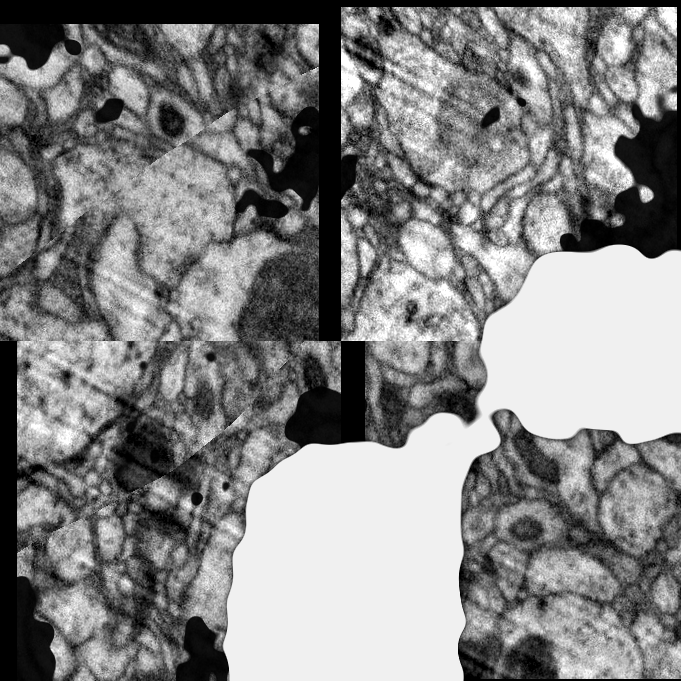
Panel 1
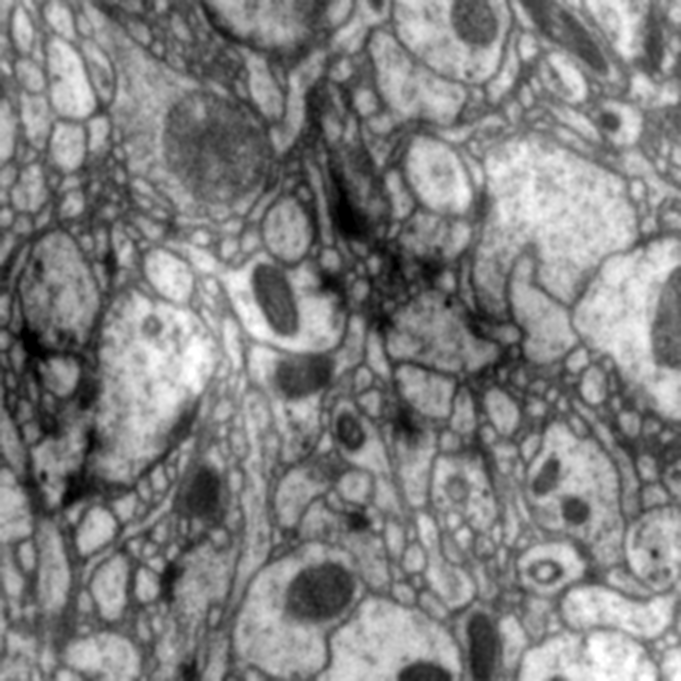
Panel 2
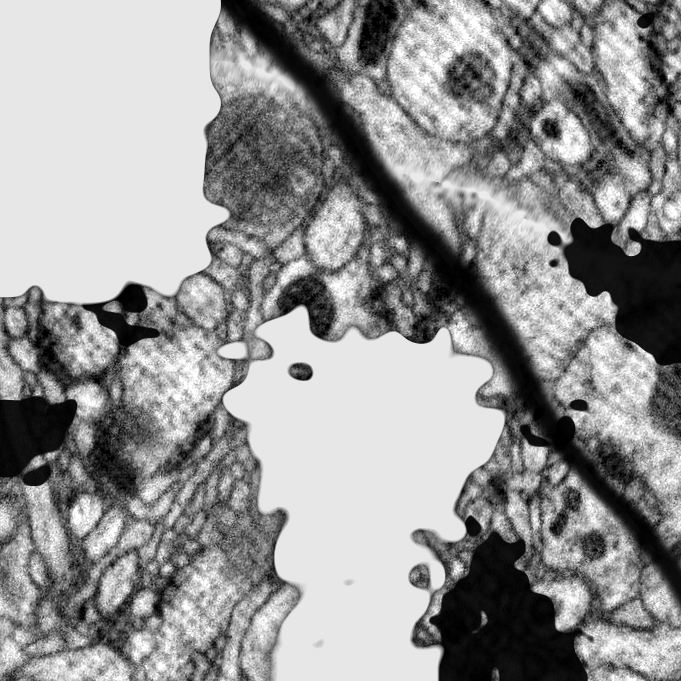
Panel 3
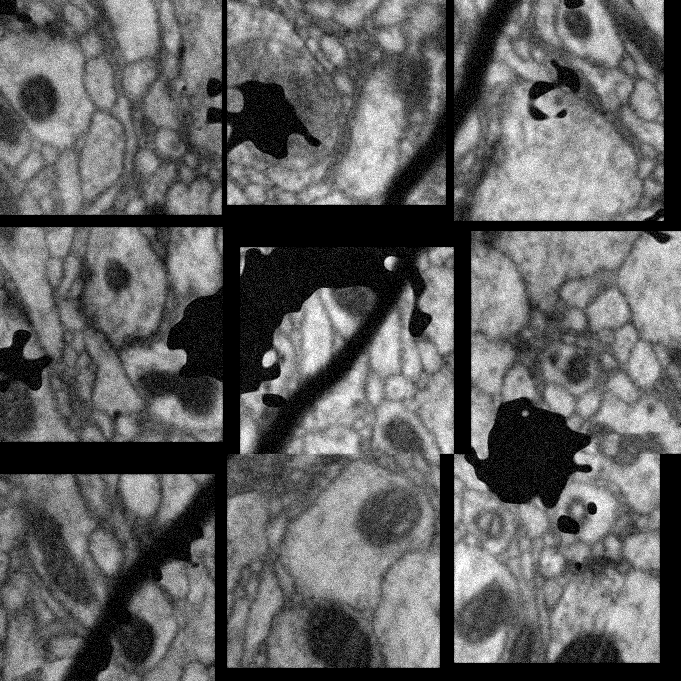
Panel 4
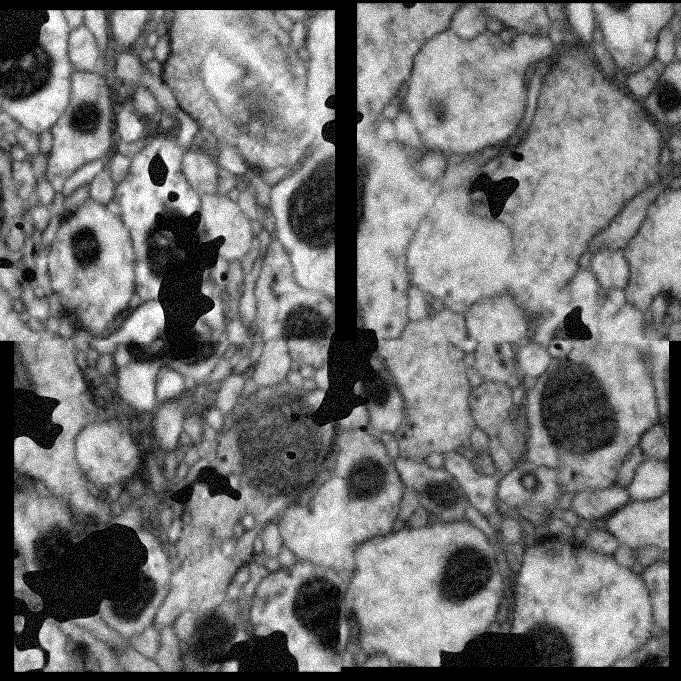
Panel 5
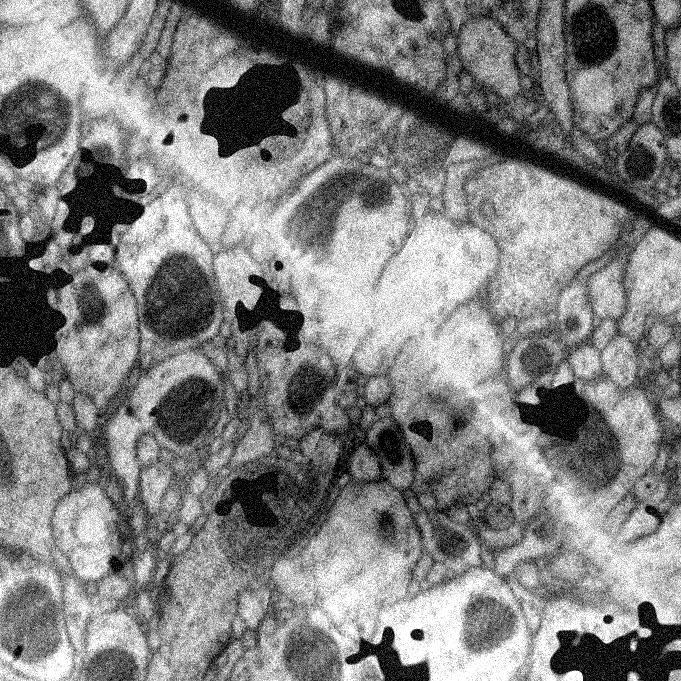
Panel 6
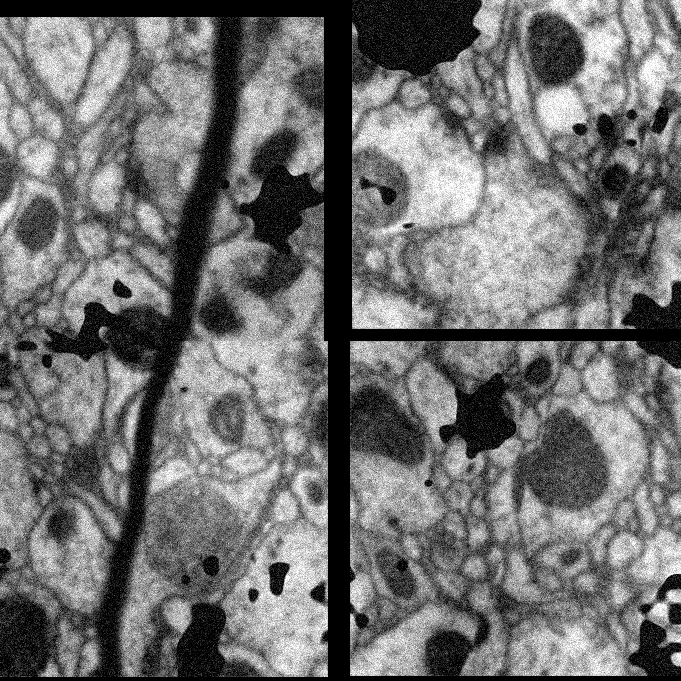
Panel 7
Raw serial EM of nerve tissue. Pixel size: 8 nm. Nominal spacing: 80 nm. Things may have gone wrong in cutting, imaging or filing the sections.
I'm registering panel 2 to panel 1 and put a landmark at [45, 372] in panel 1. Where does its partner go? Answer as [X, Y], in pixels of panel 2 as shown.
[105, 402]

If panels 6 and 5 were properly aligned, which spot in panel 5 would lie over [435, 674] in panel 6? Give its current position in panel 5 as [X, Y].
[419, 618]

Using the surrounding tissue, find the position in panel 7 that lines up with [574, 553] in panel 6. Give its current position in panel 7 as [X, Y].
[540, 559]

